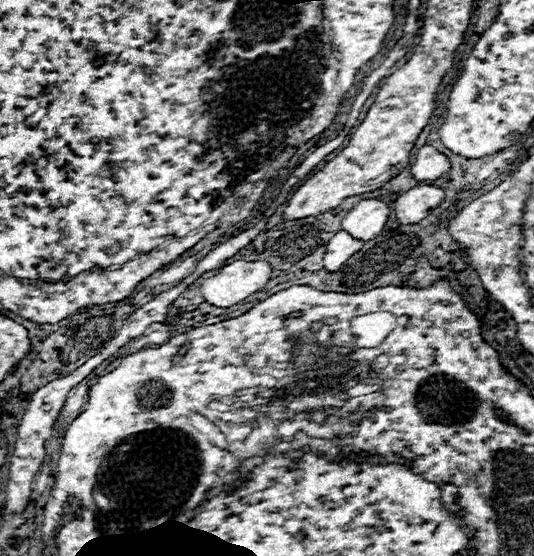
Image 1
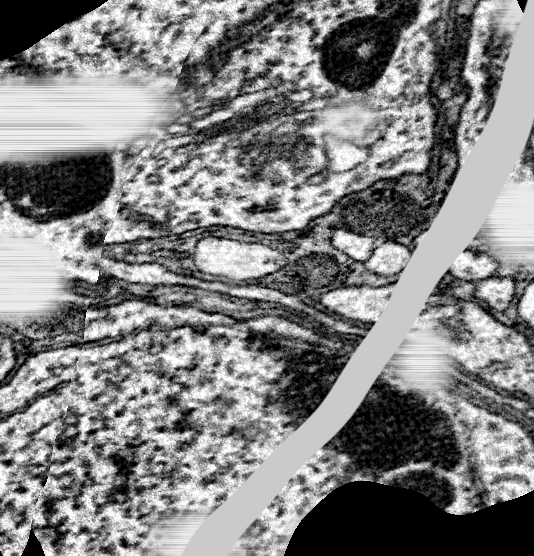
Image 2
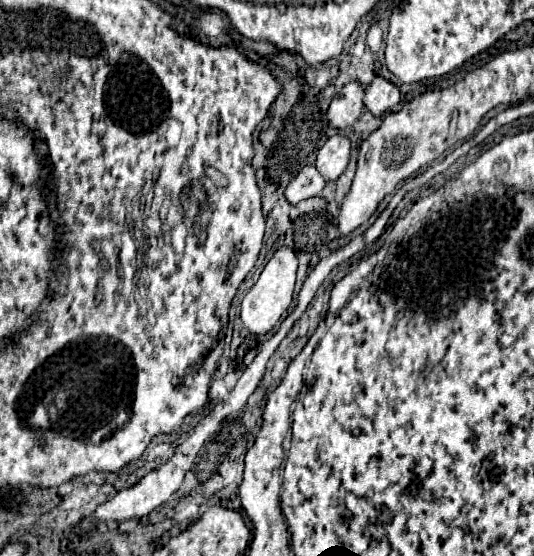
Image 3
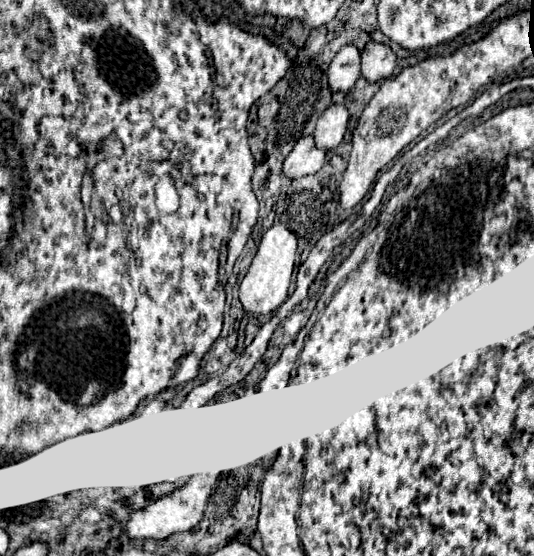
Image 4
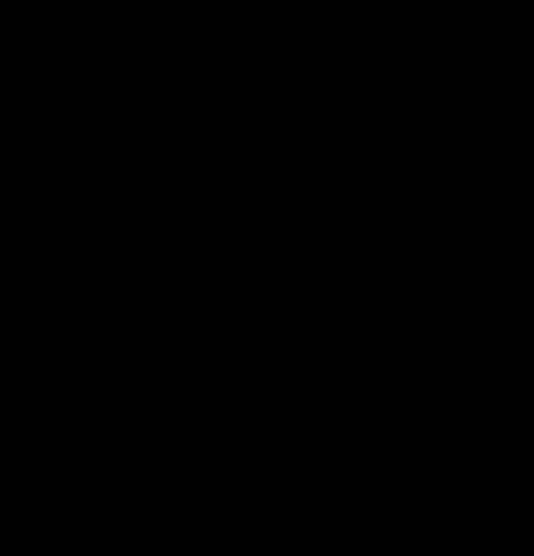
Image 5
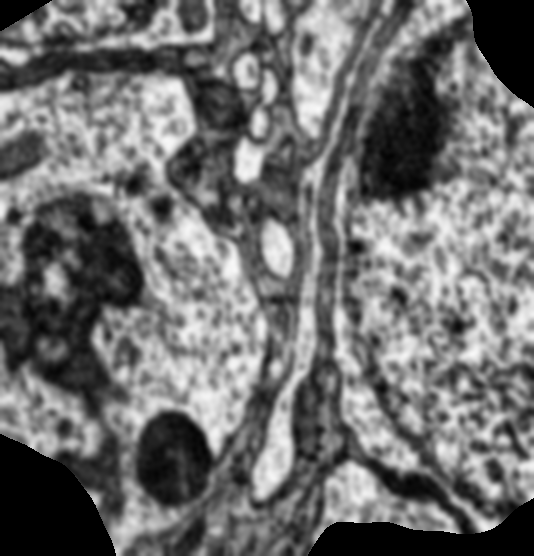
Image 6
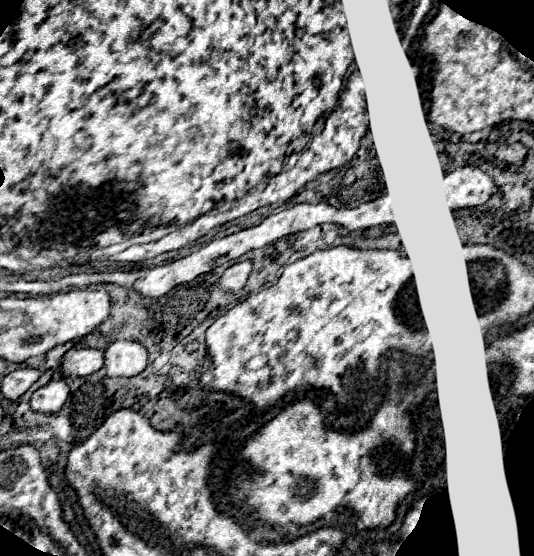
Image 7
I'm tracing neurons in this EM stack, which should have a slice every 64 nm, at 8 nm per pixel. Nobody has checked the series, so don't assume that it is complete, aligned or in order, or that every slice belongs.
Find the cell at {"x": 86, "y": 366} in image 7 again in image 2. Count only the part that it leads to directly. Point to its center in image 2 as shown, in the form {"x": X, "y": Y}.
{"x": 386, "y": 259}

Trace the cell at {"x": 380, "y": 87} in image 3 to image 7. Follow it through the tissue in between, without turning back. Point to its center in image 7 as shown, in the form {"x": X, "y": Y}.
{"x": 14, "y": 384}

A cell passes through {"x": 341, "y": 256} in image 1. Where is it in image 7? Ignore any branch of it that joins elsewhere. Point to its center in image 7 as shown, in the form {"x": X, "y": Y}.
{"x": 127, "y": 358}

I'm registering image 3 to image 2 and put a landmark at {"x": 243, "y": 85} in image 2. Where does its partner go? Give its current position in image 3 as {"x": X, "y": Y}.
{"x": 113, "y": 220}

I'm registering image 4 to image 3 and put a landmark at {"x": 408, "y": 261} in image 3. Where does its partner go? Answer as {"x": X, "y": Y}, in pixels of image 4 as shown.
{"x": 400, "y": 241}

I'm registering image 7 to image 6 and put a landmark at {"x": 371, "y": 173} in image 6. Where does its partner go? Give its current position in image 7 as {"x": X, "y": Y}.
{"x": 128, "y": 226}

